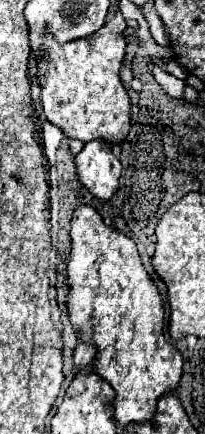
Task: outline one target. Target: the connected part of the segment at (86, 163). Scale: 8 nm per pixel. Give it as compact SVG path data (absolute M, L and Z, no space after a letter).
M95 140L85 144L75 162L77 174L91 194L101 200L109 200L115 194L117 180L121 176L121 162L113 154L109 142Z

